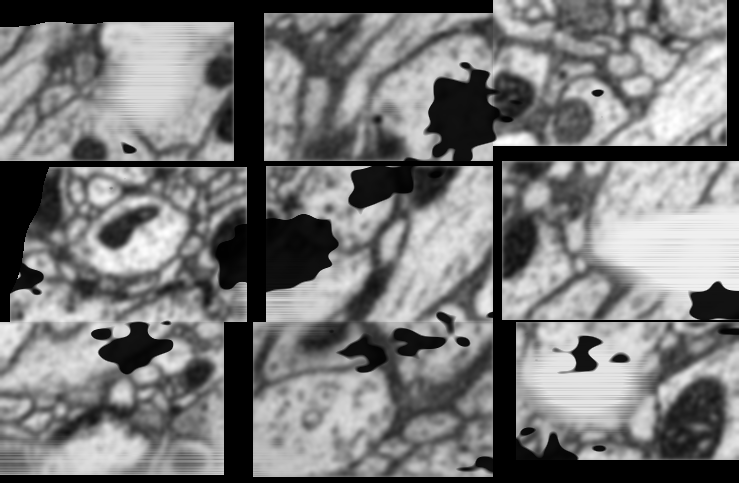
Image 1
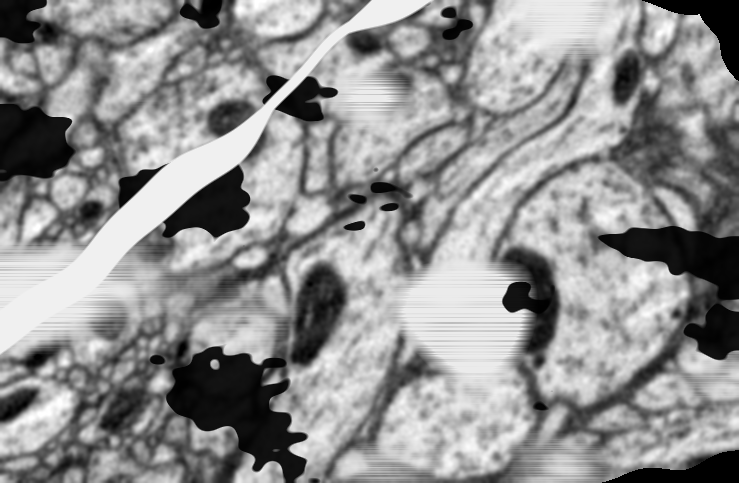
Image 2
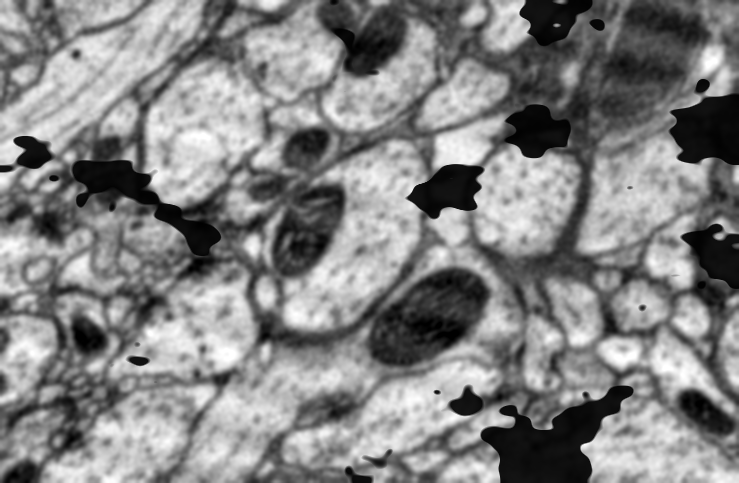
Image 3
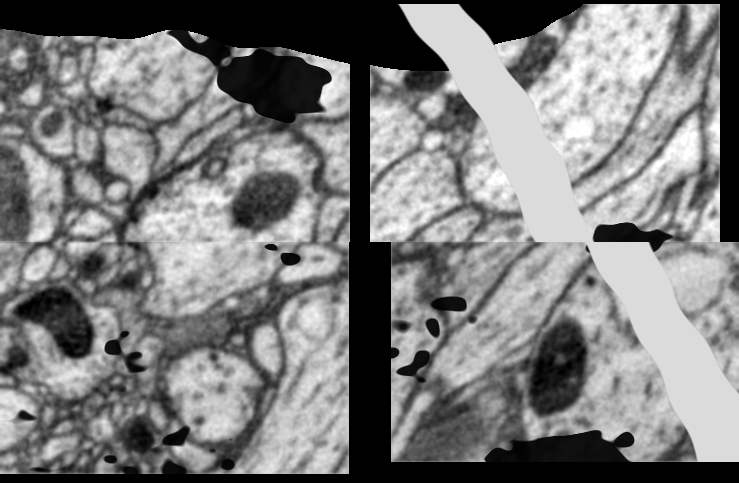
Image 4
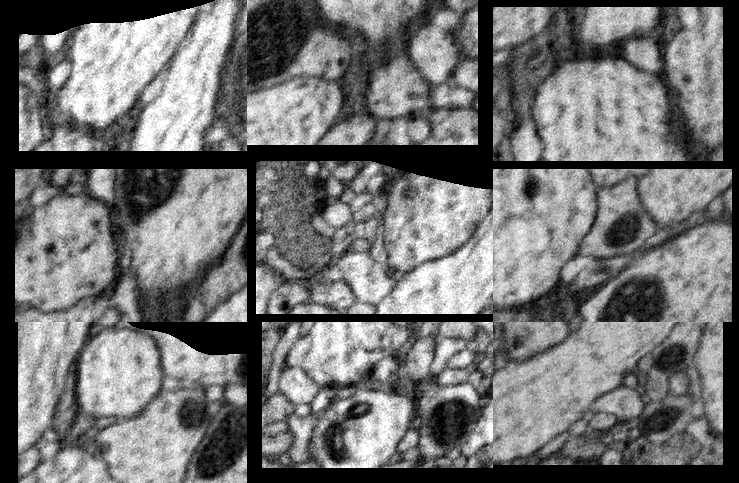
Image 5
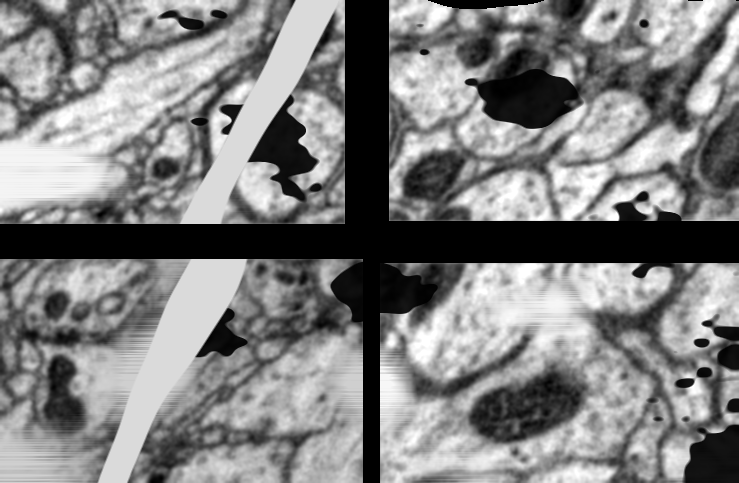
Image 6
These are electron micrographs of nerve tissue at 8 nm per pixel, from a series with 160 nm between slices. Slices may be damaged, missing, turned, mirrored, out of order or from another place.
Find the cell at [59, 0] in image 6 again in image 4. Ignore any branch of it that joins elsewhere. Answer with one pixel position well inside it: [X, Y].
[129, 153]

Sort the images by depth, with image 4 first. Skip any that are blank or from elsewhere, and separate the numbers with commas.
4, 2, 1, 5, 3, 6

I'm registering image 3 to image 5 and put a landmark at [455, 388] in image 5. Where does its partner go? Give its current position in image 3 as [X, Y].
[97, 321]

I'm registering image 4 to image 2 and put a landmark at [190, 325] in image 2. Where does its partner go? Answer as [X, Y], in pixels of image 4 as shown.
[173, 358]

